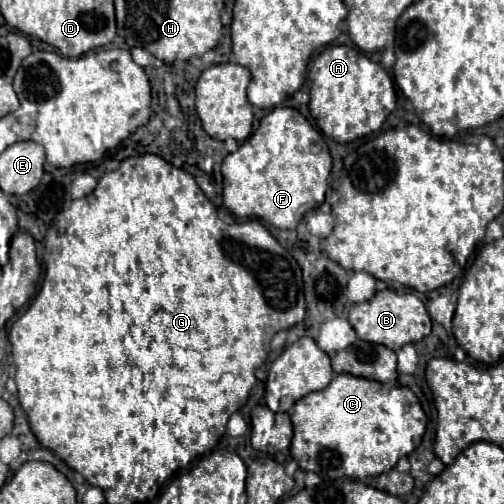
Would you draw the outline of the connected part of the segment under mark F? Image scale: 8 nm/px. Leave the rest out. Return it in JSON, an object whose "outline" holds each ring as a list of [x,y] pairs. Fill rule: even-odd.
{"outline":[[[278,106],[260,120],[258,130],[246,138],[234,154],[224,158],[223,205],[238,218],[258,218],[274,228],[296,228],[306,212],[318,208],[324,202],[330,168],[332,158],[322,134],[296,108]]]}

